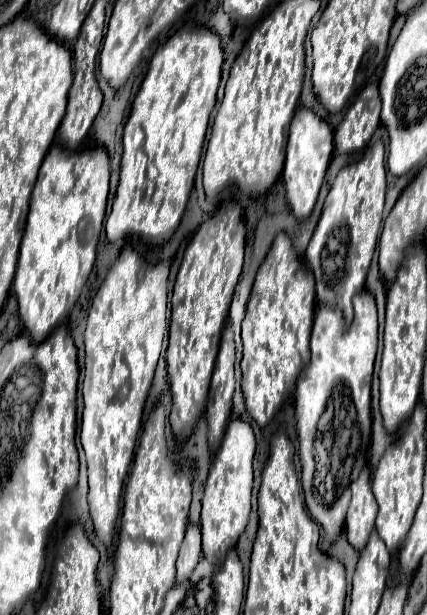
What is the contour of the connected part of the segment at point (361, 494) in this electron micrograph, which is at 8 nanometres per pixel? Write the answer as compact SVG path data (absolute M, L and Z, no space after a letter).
M361 471L357 481L351 483L351 503L345 517L345 533L349 543L361 551L373 531L377 517L377 503L371 493L371 471Z

